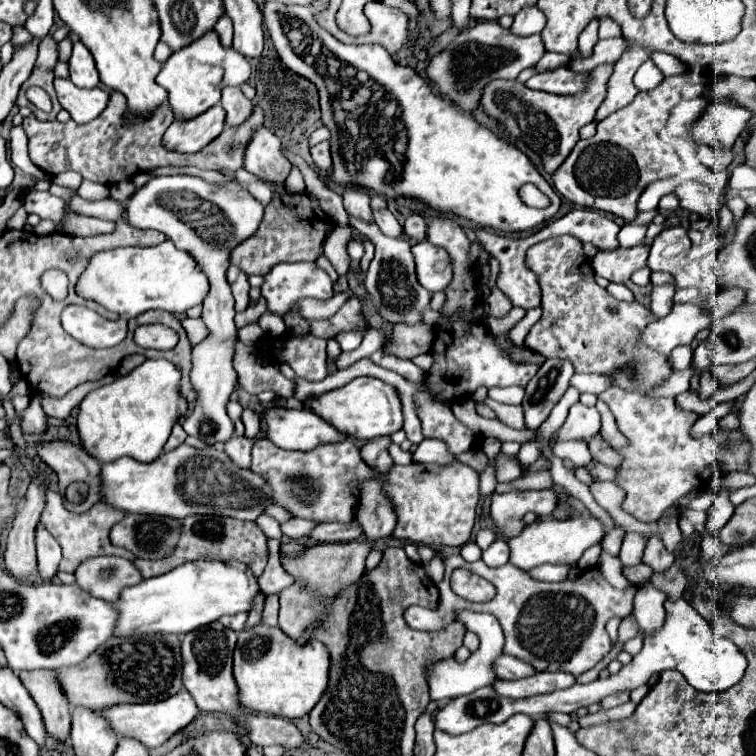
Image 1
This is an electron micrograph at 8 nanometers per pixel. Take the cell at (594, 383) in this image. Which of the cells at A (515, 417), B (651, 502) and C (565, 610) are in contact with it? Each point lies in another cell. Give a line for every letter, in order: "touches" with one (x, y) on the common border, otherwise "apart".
A: apart
B: touches (605, 390)
C: apart

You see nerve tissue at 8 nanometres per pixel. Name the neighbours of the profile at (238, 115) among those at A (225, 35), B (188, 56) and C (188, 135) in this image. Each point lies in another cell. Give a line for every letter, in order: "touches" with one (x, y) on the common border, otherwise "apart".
A: apart
B: touches (224, 87)
C: touches (224, 112)

